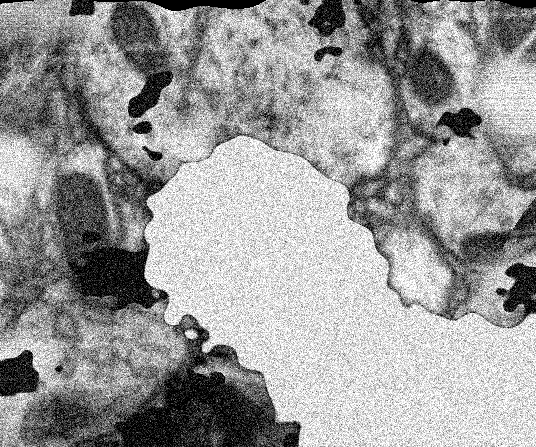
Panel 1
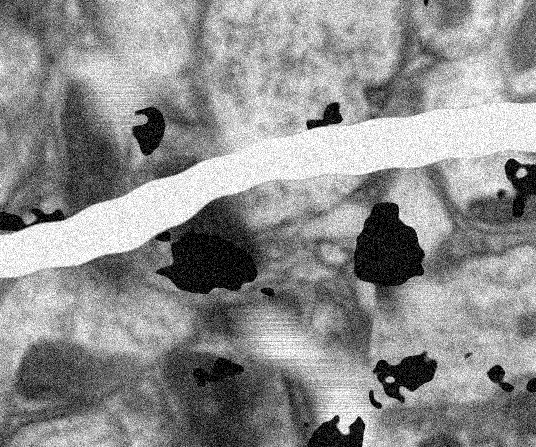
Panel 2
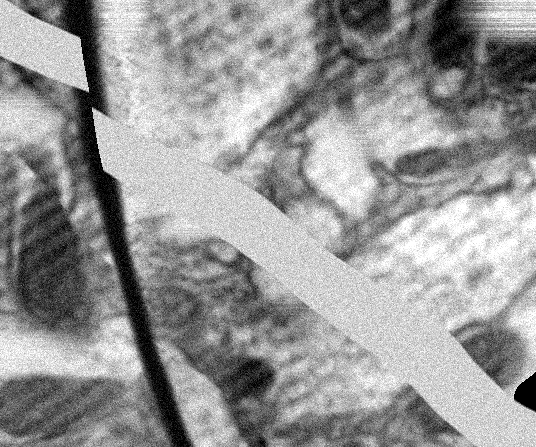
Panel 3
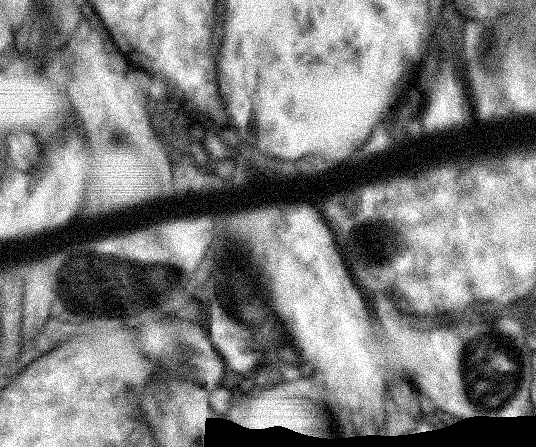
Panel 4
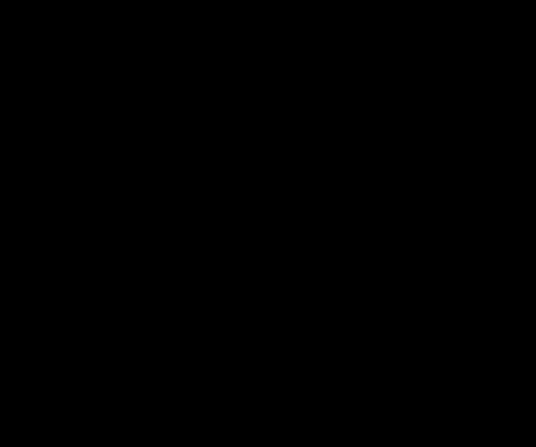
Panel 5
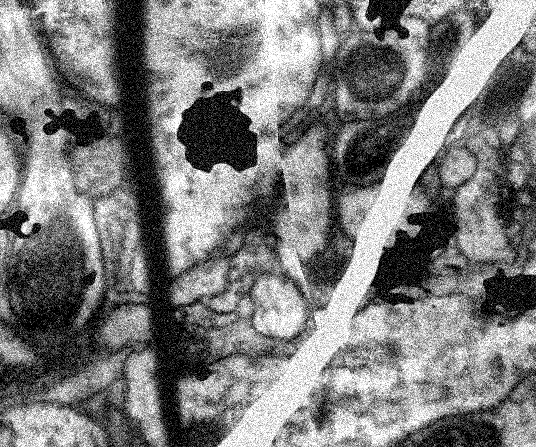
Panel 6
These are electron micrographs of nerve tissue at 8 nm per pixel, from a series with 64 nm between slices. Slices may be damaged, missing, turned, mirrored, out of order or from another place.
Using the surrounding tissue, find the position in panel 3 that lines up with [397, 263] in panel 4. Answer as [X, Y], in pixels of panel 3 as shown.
[264, 395]

